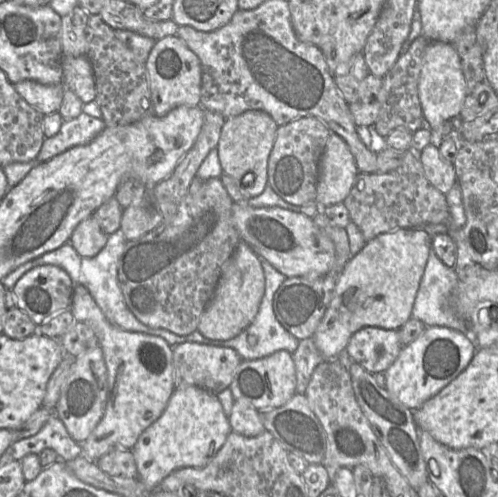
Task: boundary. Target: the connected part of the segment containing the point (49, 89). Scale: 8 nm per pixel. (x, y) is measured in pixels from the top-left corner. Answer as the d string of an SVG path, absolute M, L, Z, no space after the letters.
M32 80L14 84L18 94L43 115L59 112L64 96L64 85L43 85Z

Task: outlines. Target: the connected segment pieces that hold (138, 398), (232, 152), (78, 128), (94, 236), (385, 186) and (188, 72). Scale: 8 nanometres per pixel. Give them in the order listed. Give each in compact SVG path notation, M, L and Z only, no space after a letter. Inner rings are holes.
M81 284L74 286L70 311L75 321L85 323L96 334L107 367L108 393L103 417L81 444L81 456L96 462L112 450L132 450L139 436L163 414L175 390L173 347L160 337L114 326Z
M249 110L225 121L217 146L220 164L223 173L234 179L246 199L259 196L268 185L268 159L278 127L268 113L260 110ZM247 173L254 175L254 181L250 185L242 183Z
M84 112L73 120L64 121L55 136L44 139L36 158L37 164L44 163L73 147L90 143L105 128L102 118L94 118Z
M90 216L76 227L70 243L80 256L93 258L104 248L108 237L93 216Z
M413 150L405 151L401 165L388 173L359 172L343 203L367 242L395 229L420 228L429 223L449 225L450 220L446 196L427 180Z
M175 34L155 41L146 62L154 115L163 117L179 106L200 105L202 67L198 56Z

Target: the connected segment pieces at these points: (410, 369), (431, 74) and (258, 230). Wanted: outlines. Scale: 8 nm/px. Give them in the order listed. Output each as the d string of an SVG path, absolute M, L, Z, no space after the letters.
M427 326L415 341L403 346L397 359L385 371L385 388L403 405L417 410L469 365L479 348L476 345L460 331Z
M435 41L428 44L423 56L418 95L425 124L431 130L459 116L466 97L466 82L460 58L452 43Z
M233 203L233 224L240 239L248 243L256 254L265 258L286 278L318 278L327 274L335 259L335 246L312 218L301 212L280 207L255 208L247 203Z

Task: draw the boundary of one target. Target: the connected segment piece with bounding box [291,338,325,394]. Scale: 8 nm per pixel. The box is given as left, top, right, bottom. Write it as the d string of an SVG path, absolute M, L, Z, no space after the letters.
M312 338L299 340L297 349L291 355L296 371L296 393L304 394L315 368L325 359Z

